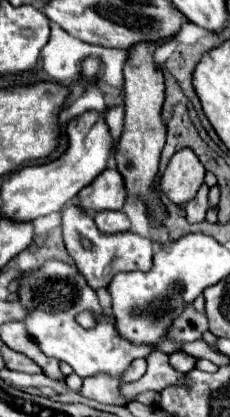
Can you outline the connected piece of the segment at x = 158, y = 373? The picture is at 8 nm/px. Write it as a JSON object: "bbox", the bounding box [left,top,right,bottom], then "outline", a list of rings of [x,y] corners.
{"bbox":[122,350,186,400],"outline":[[[152,350],[150,356],[146,356],[146,362],[148,362],[148,370],[138,382],[122,384],[124,386],[122,394],[128,396],[128,400],[134,400],[136,394],[146,392],[146,390],[162,392],[166,386],[186,386],[186,374],[170,366],[168,354],[160,350]]]}

